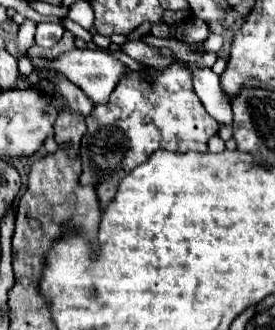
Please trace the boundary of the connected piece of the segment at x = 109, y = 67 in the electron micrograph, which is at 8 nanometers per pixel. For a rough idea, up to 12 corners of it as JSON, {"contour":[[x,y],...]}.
{"contour":[[71,49],[55,61],[29,57],[39,73],[65,75],[93,105],[109,101],[127,67],[105,51]]}

